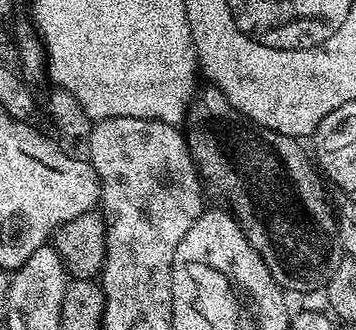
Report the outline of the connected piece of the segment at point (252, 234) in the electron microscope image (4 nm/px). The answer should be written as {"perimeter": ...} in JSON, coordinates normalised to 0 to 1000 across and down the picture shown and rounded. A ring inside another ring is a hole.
{"perimeter":[[[587,255],[534,312],[517,415],[587,597],[646,609],[646,645],[674,652],[680,700],[781,858],[871,855],[882,830],[924,833],[955,788],[949,664],[941,627],[916,615],[907,542],[874,470],[848,458],[846,427],[683,364],[629,285]],[[680,539],[702,542],[680,564]]]}

